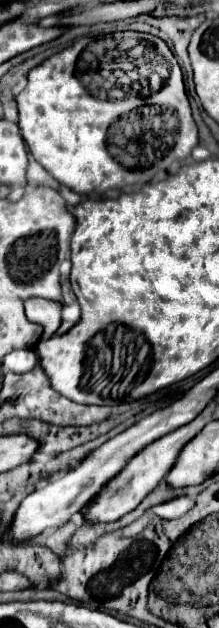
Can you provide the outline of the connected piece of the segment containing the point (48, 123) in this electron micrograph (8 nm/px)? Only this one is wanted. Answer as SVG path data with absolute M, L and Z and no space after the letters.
M88 39L76 41L72 47L52 55L28 75L26 89L16 97L18 105L18 127L30 149L30 155L62 185L68 189L88 195L104 193L108 189L134 185L138 181L148 181L160 169L170 167L174 161L190 157L190 151L198 143L198 129L190 113L190 103L186 101L186 91L182 83L182 71L176 61L172 61L170 75L166 77L160 91L148 97L124 97L120 101L96 99L80 85L76 77L76 61L88 45Z

